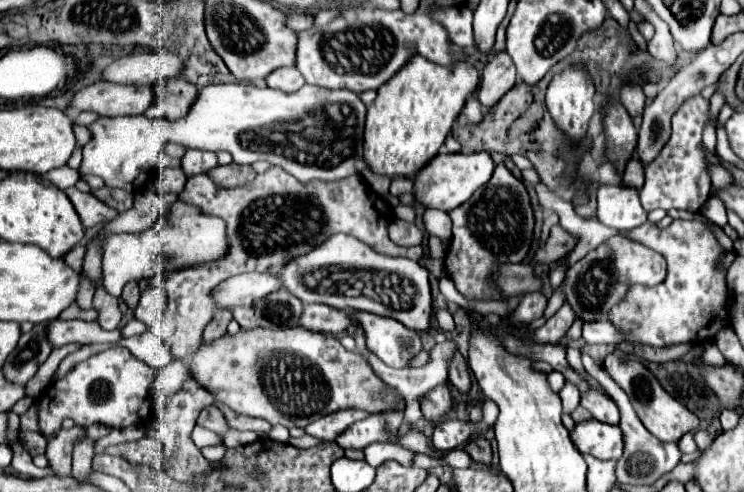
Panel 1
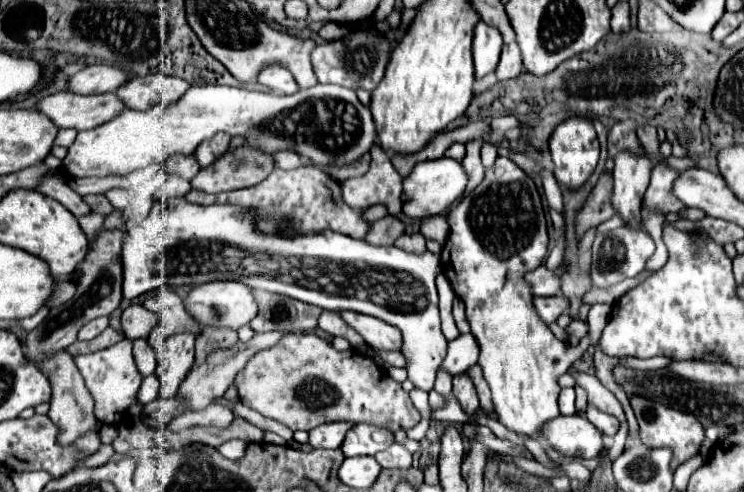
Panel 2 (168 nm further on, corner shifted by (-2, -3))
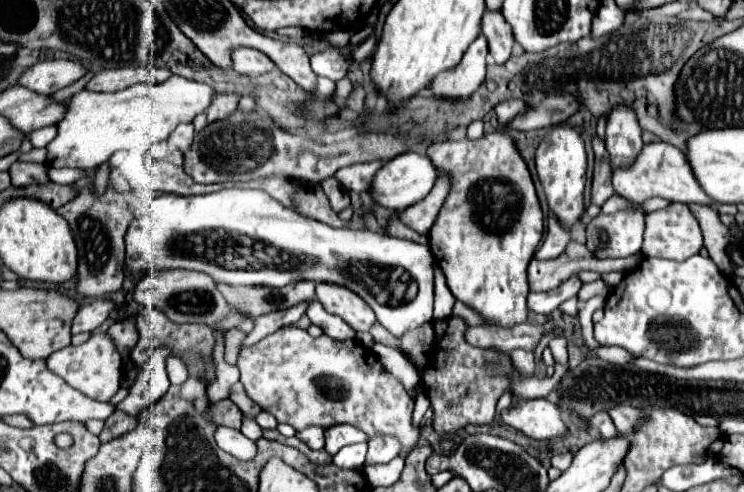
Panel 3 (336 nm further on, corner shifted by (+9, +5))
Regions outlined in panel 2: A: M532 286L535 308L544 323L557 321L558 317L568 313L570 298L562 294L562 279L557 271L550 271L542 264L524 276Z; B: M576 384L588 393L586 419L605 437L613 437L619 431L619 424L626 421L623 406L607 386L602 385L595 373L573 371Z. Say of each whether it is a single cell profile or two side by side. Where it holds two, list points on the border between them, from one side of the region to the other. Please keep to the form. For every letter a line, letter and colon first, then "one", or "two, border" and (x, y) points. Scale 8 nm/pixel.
A: two, border (561, 294), (547, 296), (534, 296)
B: two, border (589, 405), (594, 405), (604, 412), (613, 415), (620, 422)

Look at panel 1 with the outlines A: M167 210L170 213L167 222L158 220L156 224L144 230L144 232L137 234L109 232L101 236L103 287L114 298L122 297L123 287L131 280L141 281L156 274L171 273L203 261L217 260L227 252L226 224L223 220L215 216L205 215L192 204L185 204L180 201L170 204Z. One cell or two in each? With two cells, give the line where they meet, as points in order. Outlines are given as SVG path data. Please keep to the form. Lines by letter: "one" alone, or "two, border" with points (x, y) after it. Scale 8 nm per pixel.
A: one

